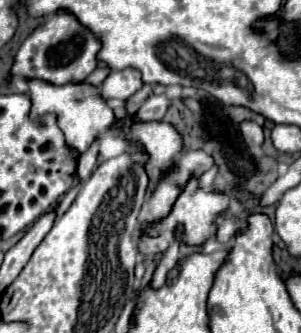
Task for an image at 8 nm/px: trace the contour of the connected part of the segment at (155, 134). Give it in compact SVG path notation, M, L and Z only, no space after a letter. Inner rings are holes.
M168 122L130 124L124 130L124 138L138 144L148 156L148 162L146 162L148 174L152 172L154 166L162 170L170 170L174 164L174 158L182 154L182 136Z

